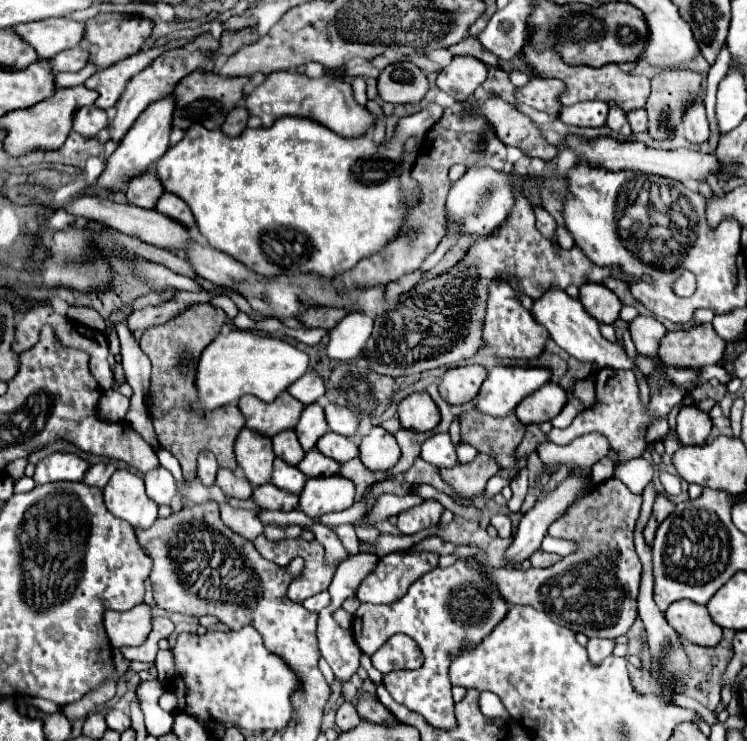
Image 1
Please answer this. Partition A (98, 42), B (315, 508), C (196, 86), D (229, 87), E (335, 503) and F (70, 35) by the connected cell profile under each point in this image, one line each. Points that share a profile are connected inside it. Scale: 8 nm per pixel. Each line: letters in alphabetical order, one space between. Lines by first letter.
A
B E
C D
F

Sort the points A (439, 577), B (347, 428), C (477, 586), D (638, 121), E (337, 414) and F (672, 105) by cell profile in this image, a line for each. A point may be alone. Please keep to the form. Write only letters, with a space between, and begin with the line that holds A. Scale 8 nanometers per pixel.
A C
B E
D
F

